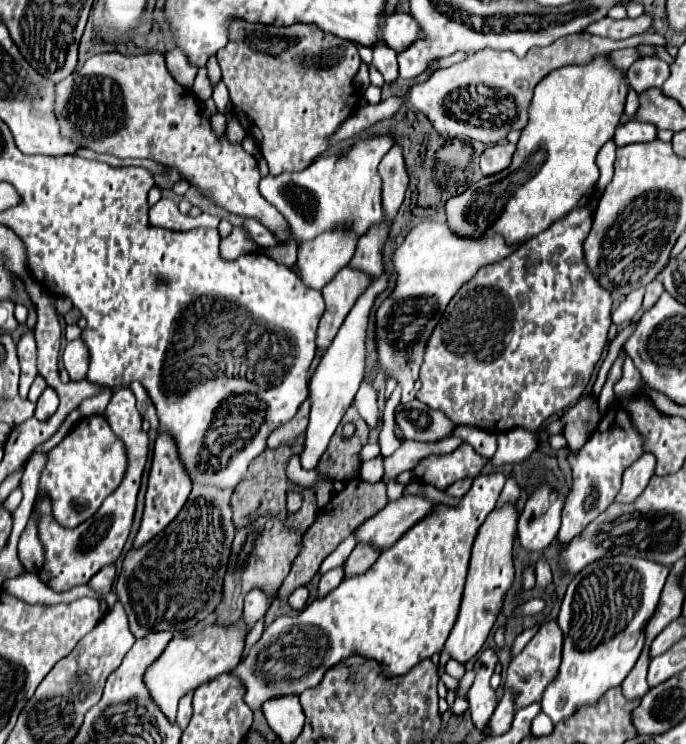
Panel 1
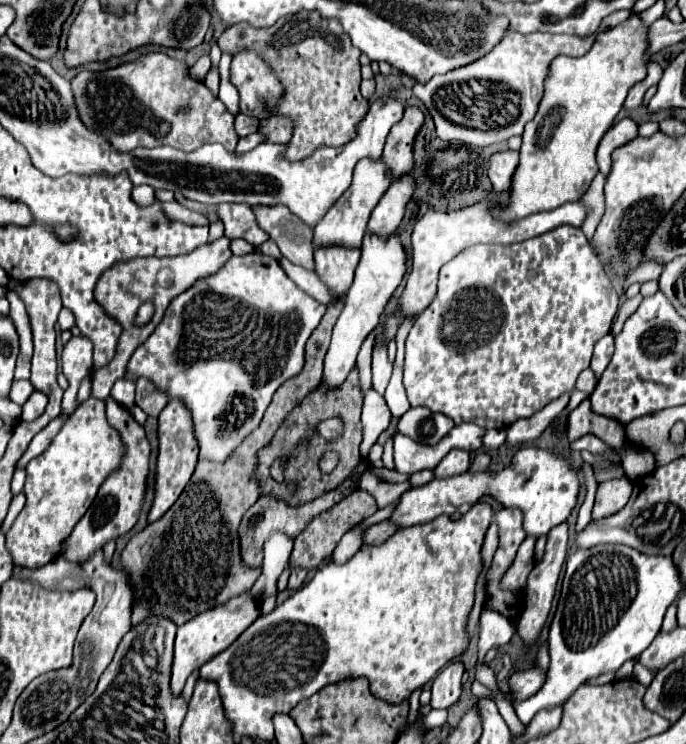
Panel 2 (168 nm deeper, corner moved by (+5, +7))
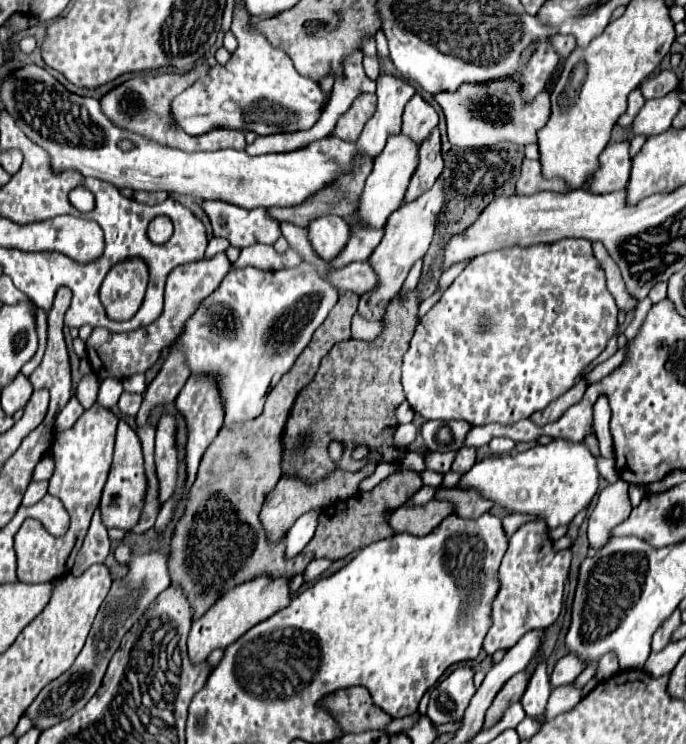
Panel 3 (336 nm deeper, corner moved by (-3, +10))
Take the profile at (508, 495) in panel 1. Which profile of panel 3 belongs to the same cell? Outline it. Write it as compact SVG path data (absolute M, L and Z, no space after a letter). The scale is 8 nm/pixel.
M543 520L523 524L509 538L509 548L499 568L501 590L493 602L493 624L483 642L483 650L489 656L497 650L509 650L523 634L531 630L545 630L557 620L561 612L563 584L569 574L569 564L571 550L553 550L549 526Z

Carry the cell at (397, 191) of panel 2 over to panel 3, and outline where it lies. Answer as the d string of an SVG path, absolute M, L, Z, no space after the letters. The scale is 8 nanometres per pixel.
M435 128L425 142L421 142L419 148L419 166L417 172L413 174L409 188L405 192L405 202L415 200L419 194L427 192L439 174L443 172L443 158L441 158L441 138L439 138L439 128Z

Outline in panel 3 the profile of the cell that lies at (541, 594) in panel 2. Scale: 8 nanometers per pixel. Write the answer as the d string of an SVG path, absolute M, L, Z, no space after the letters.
M539 662L537 668L533 670L529 686L521 698L521 706L523 706L525 714L537 722L543 722L549 694L551 694L551 684L549 684L549 678L545 672L545 664Z

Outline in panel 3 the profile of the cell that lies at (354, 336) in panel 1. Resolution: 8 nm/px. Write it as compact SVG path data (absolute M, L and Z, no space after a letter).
M435 182L431 190L427 190L419 198L415 198L413 202L403 202L399 206L399 210L395 210L389 216L389 220L385 224L385 236L383 236L381 244L375 248L375 252L369 256L369 262L379 276L379 286L373 292L361 296L361 302L359 302L361 316L365 316L367 320L375 320L375 322L379 322L383 318L383 312L385 312L389 300L401 290L413 262L425 256L425 252L433 240L435 226L439 222L439 214L443 212L443 206L445 206L445 190L443 190L441 182Z

